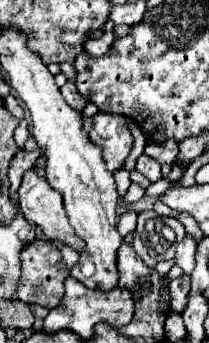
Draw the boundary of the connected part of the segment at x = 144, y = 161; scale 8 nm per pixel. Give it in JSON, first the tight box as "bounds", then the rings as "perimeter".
{"bounds":[136,155,162,181],"perimeter":[[[140,155],[140,157],[138,157],[136,169],[138,169],[144,177],[148,177],[150,181],[158,181],[158,179],[162,177],[162,173],[160,173],[160,163],[158,163],[156,159],[148,157],[148,155]]]}

